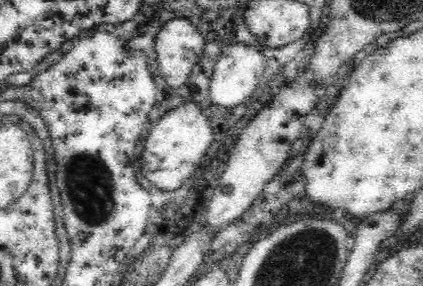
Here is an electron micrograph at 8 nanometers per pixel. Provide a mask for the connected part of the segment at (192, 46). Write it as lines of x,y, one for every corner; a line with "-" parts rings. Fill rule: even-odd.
174,17
158,33
155,47
158,67
166,83
182,87
204,55
206,35
190,17

